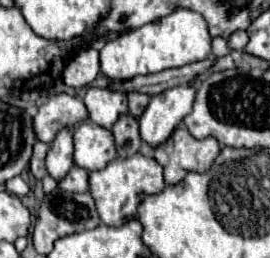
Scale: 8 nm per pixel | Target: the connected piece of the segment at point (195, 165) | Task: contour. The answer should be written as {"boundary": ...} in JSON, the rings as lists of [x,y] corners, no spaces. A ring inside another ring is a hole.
{"boundary":[[[179,125],[173,135],[153,149],[153,157],[165,169],[165,183],[179,183],[187,171],[207,171],[221,151],[217,139],[195,139],[185,125]]]}

